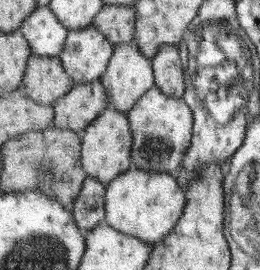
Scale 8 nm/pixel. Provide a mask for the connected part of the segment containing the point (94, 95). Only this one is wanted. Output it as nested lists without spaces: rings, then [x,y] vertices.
[[[102,79],[93,82],[75,84],[73,90],[69,94],[65,94],[54,102],[55,117],[54,126],[62,129],[73,129],[80,134],[109,107],[108,92]]]

